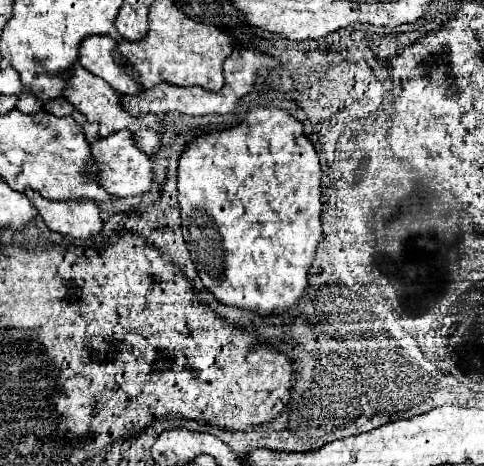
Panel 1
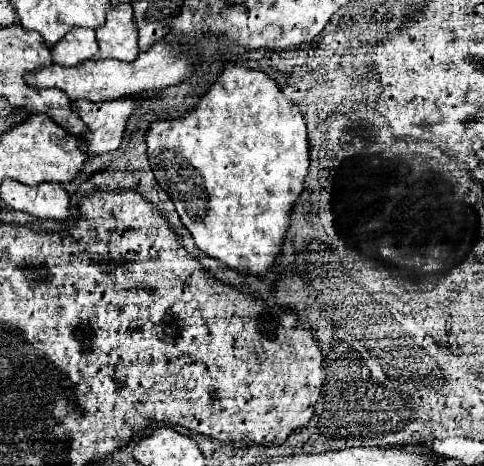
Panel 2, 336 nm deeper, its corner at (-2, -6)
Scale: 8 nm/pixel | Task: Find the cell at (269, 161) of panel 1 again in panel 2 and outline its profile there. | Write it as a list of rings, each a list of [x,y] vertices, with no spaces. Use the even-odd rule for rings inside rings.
[[[227,63],[221,71],[221,75],[217,77],[215,83],[209,85],[209,89],[203,93],[203,97],[199,99],[199,103],[181,119],[161,119],[161,121],[153,121],[147,129],[147,157],[149,157],[149,165],[155,169],[155,179],[161,185],[161,189],[171,197],[171,201],[175,203],[175,209],[183,221],[183,225],[189,229],[189,233],[195,239],[195,245],[223,261],[225,265],[229,265],[231,269],[237,271],[249,271],[255,275],[263,275],[267,273],[275,261],[275,257],[279,255],[279,247],[283,243],[283,235],[289,227],[289,215],[291,215],[291,207],[295,203],[295,199],[299,197],[299,193],[303,191],[303,179],[307,175],[309,169],[309,143],[307,143],[307,131],[305,131],[305,119],[299,111],[299,107],[295,103],[291,103],[283,91],[279,89],[279,85],[263,71],[257,69],[249,69],[245,65],[235,65],[235,63]]]

